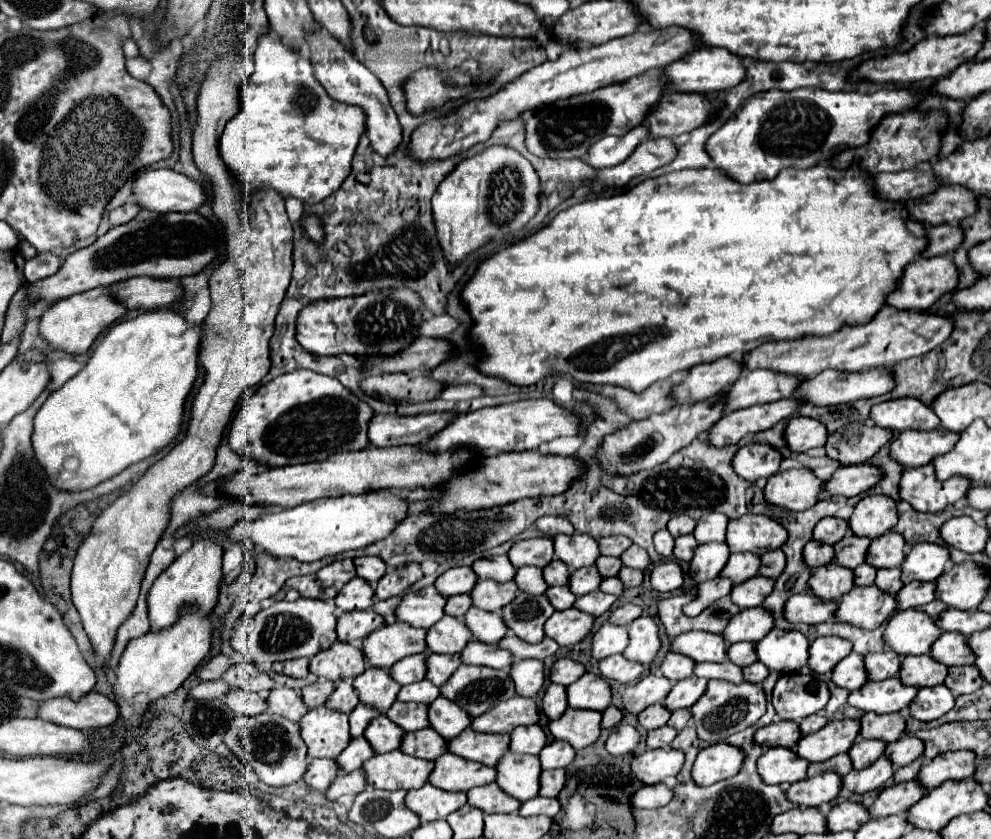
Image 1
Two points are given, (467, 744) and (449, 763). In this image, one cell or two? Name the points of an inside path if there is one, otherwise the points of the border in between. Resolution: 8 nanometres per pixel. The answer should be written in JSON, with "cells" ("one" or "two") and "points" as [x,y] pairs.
{"cells":"two","points":[[449,751],[466,760],[485,764],[489,767],[496,767]]}

